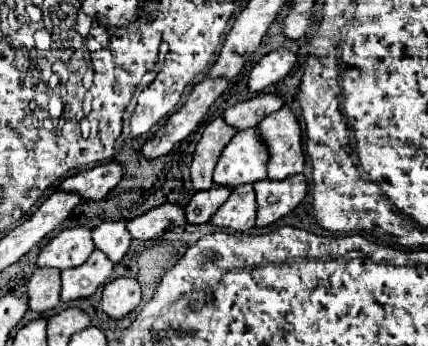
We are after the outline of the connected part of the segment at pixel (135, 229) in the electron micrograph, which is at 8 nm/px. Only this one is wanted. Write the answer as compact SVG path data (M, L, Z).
M161 204L151 208L149 212L133 218L127 222L127 228L133 238L137 240L151 240L159 238L165 230L173 226L185 226L185 208L179 204Z

